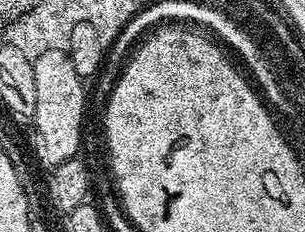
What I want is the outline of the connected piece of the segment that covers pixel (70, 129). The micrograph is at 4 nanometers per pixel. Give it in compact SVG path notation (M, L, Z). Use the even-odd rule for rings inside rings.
M55 48L38 55L32 67L38 104L34 104L34 116L31 121L36 125L36 138L40 141L36 146L36 154L45 168L51 168L81 153L80 137L84 134L84 86L86 82L78 76L78 72L74 72L74 64L70 60L67 49L64 48Z

